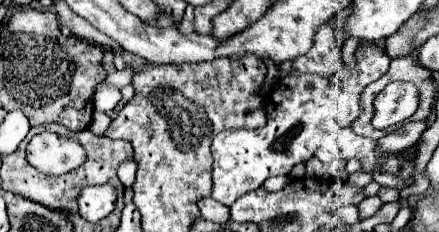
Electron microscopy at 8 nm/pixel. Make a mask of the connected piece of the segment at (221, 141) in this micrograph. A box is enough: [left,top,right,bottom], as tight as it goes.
[210,44,390,206]

